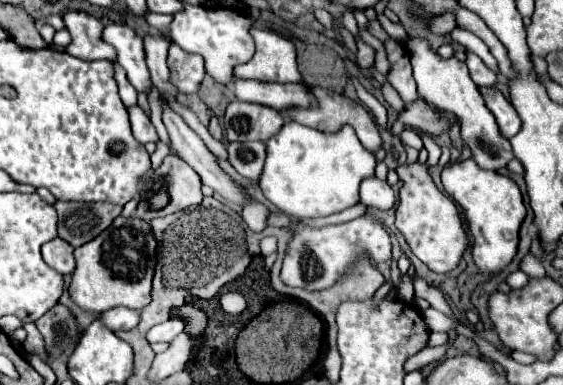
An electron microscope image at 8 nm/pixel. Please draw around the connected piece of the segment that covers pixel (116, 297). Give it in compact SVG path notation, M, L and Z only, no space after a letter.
M117 217L95 241L75 249L77 267L71 275L69 297L87 313L101 315L111 307L143 309L151 301L151 279L155 271L155 239L147 221Z

